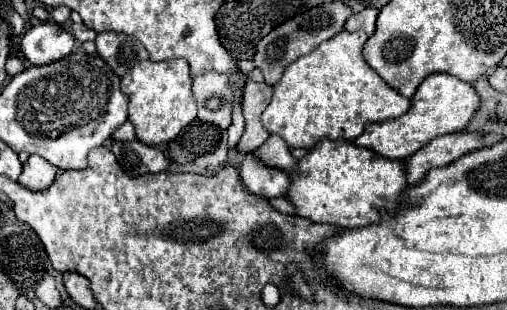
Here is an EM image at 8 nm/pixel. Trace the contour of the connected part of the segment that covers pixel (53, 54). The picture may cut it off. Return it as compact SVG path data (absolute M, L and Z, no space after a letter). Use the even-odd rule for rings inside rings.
M42 22L38 26L32 26L20 40L20 52L24 54L24 58L32 64L32 66L44 66L50 62L56 62L60 58L66 58L68 54L72 54L74 50L74 36L68 34L66 30L60 30L58 24L48 24Z

